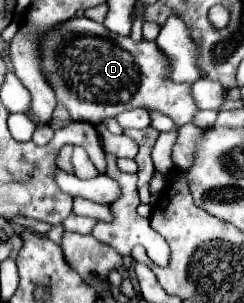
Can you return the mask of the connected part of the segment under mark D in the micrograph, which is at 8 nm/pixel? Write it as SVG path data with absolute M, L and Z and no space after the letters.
M87 17L71 19L57 27L53 35L45 35L41 59L49 85L57 93L57 101L69 109L73 121L99 125L107 117L141 107L161 111L177 125L185 125L193 123L199 111L191 95L191 83L175 83L169 79L171 63L155 41L133 41L131 37L113 35L105 25Z

